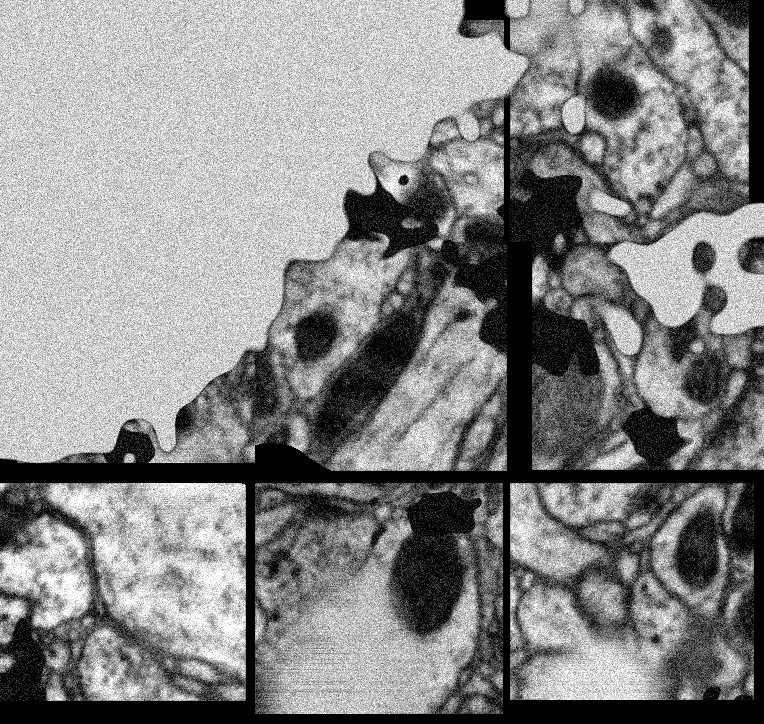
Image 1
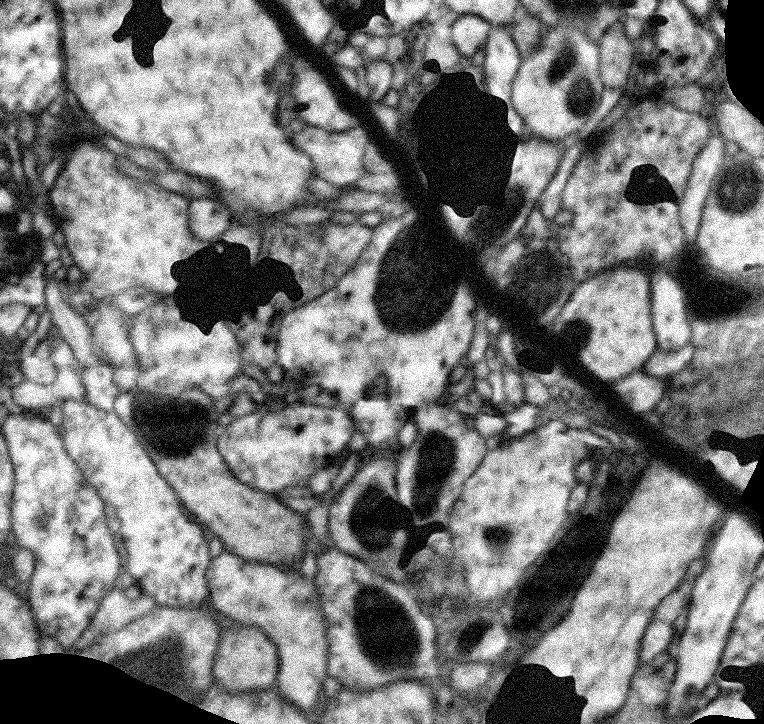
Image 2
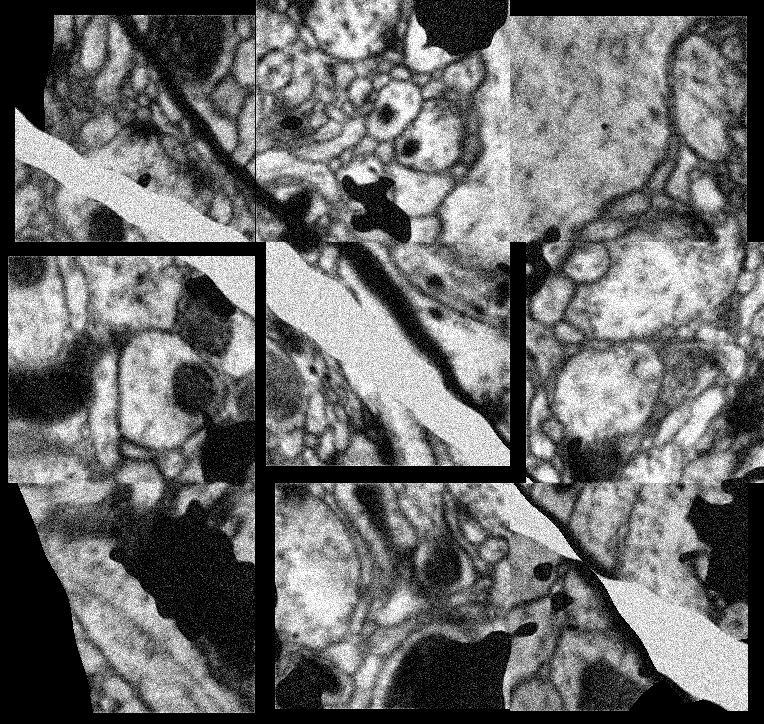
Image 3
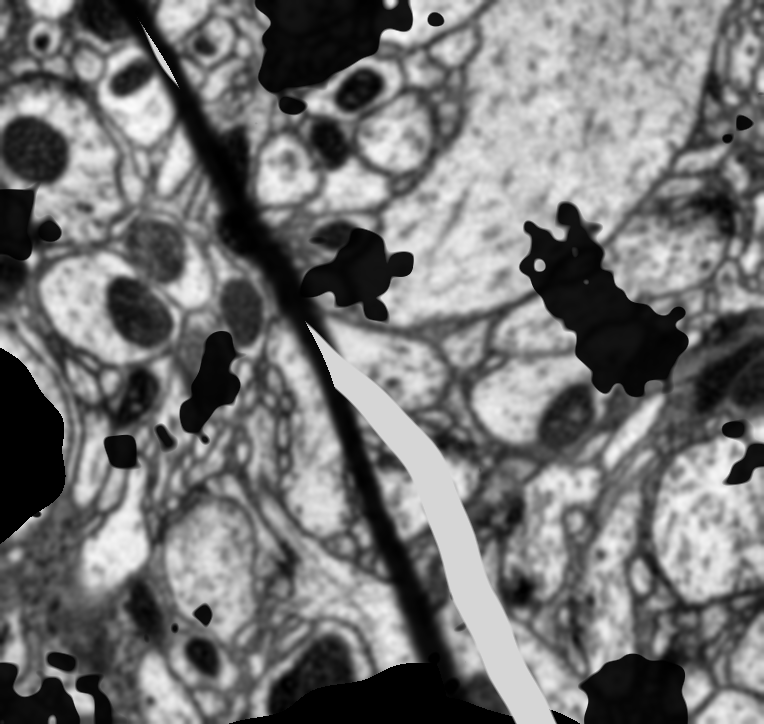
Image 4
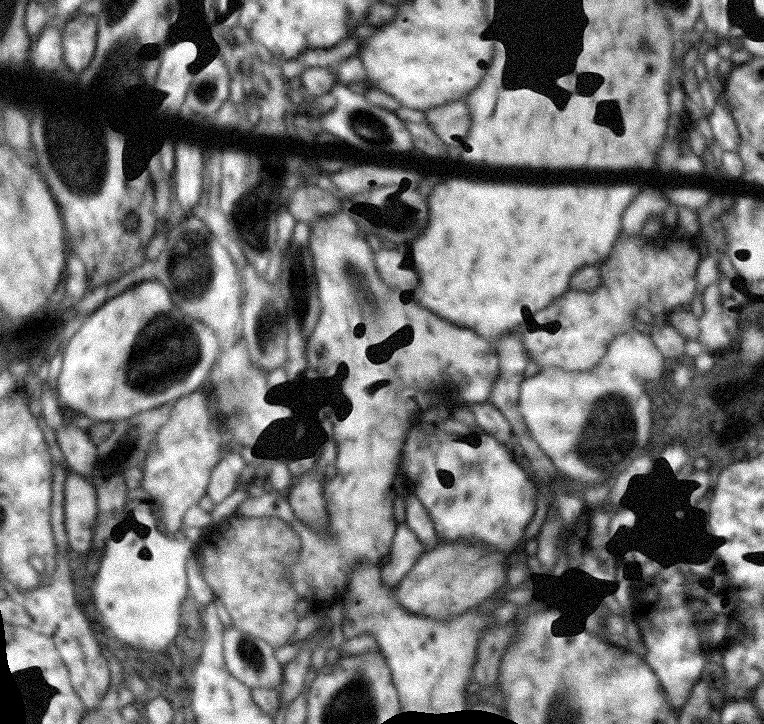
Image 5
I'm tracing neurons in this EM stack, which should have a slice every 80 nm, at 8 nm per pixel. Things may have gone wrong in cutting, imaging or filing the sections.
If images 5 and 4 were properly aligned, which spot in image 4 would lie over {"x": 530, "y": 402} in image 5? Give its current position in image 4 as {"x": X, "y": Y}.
{"x": 483, "y": 400}

